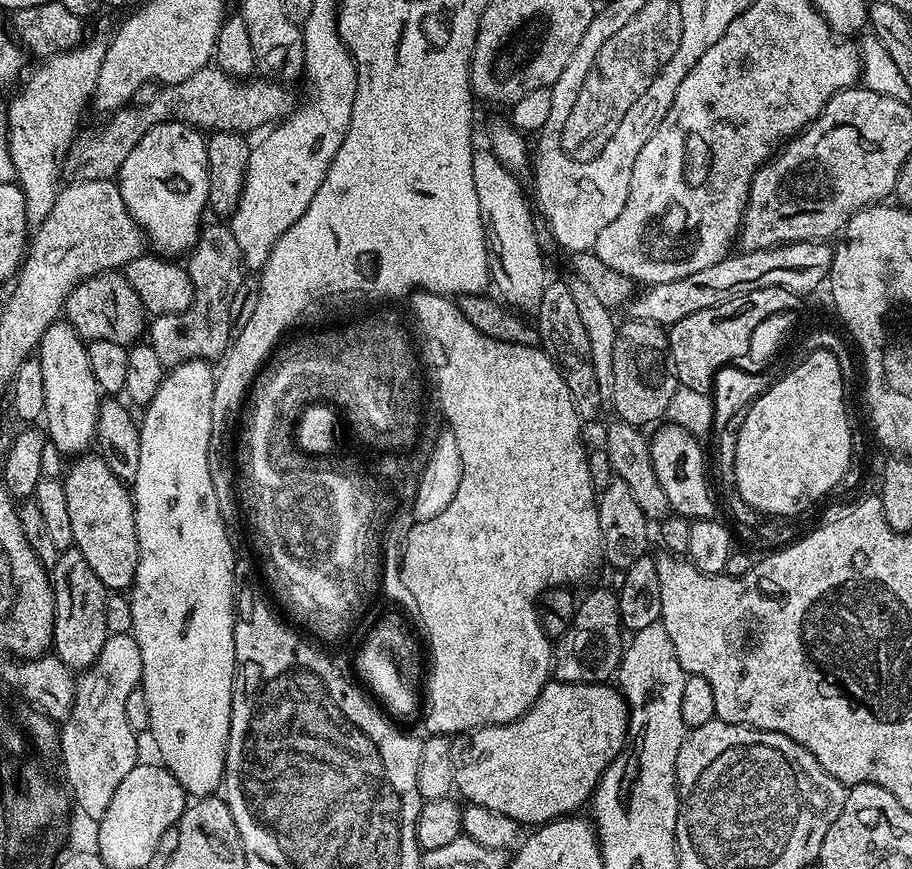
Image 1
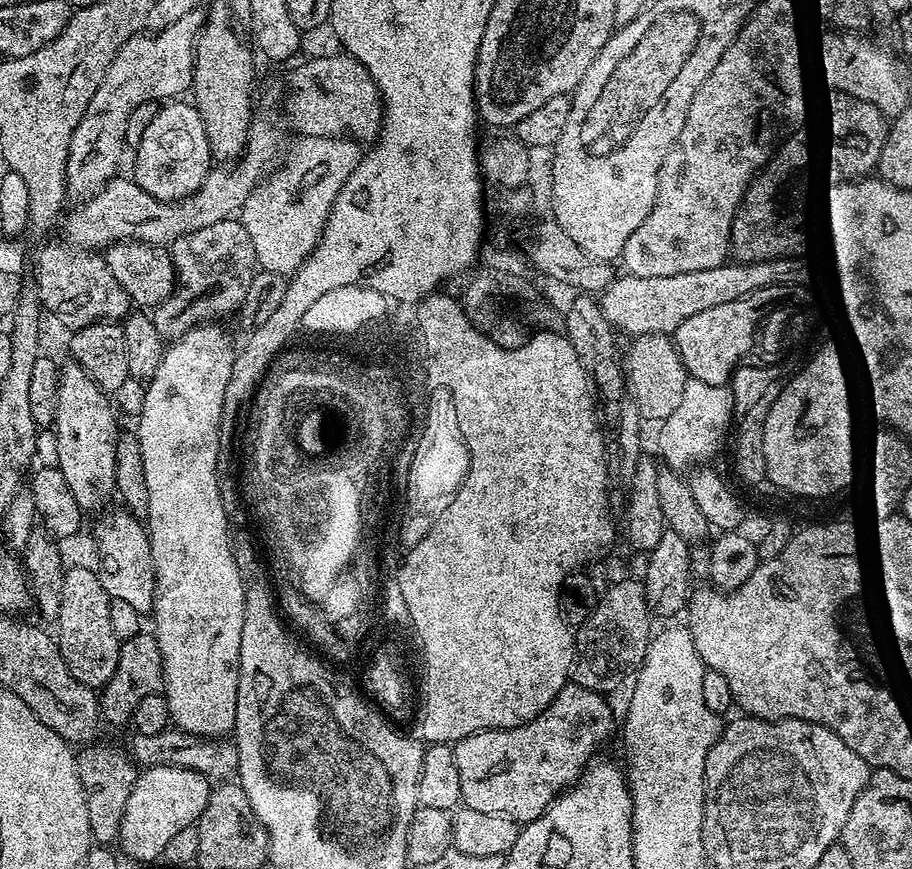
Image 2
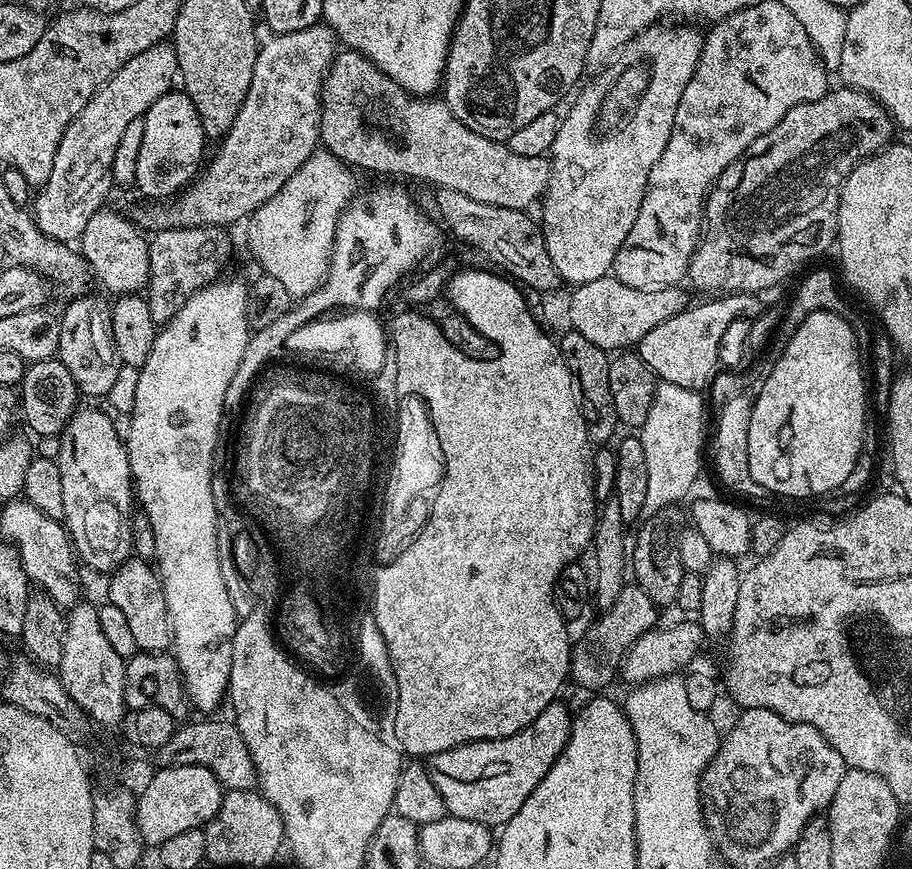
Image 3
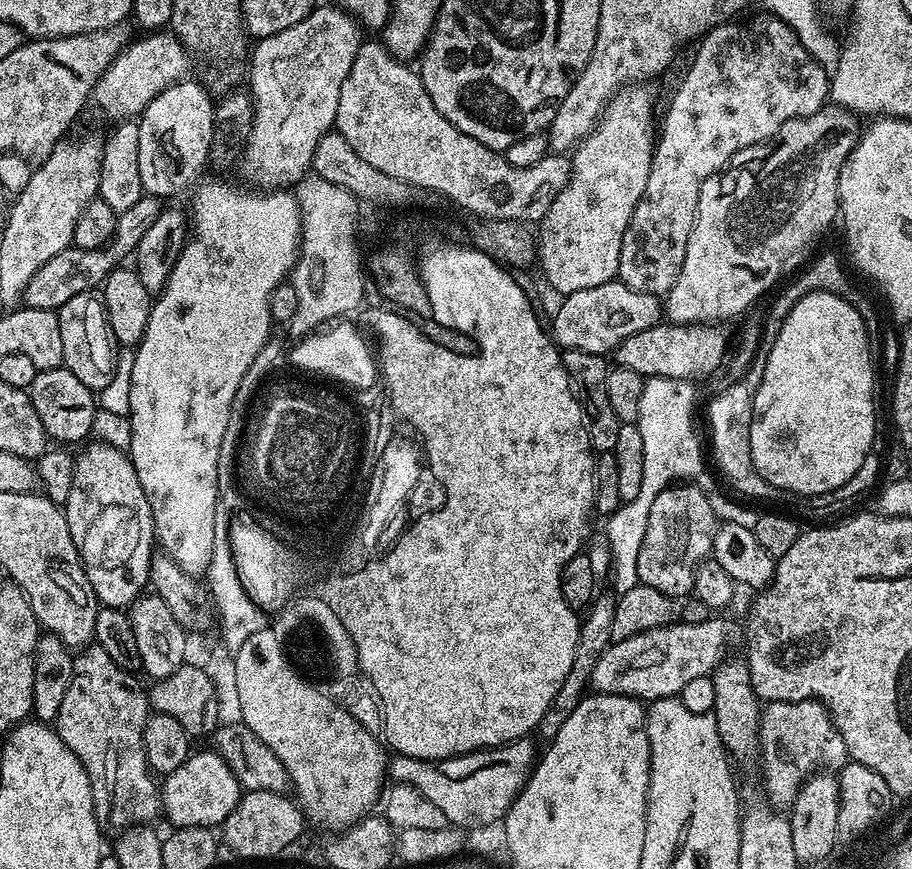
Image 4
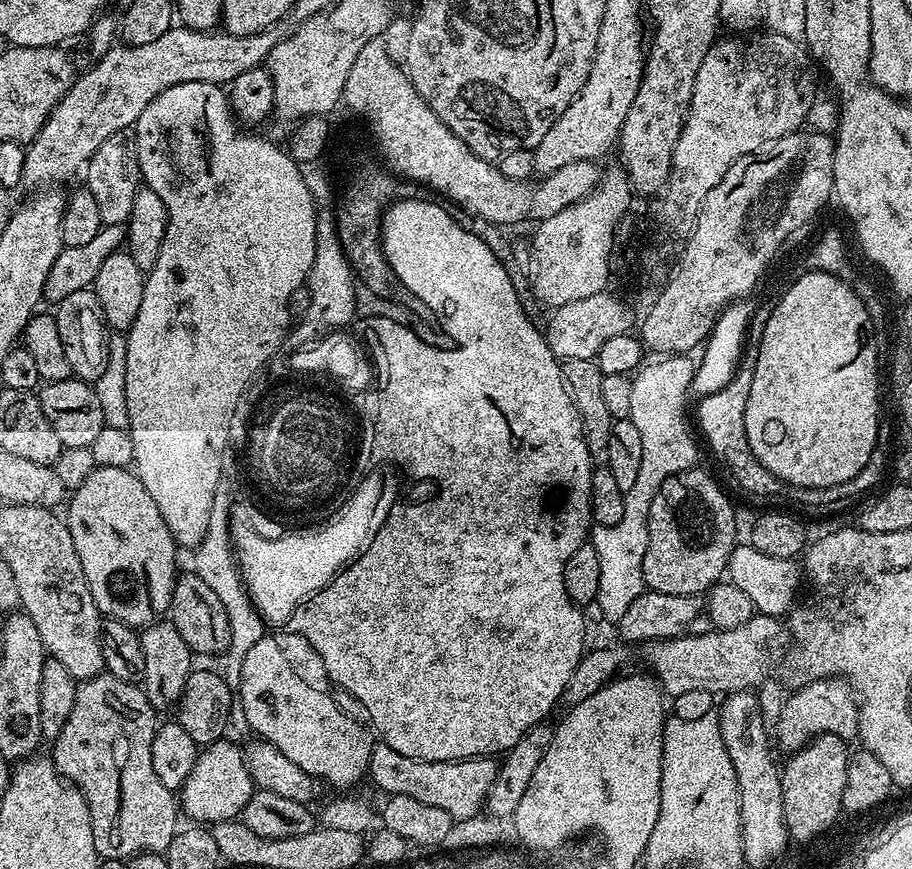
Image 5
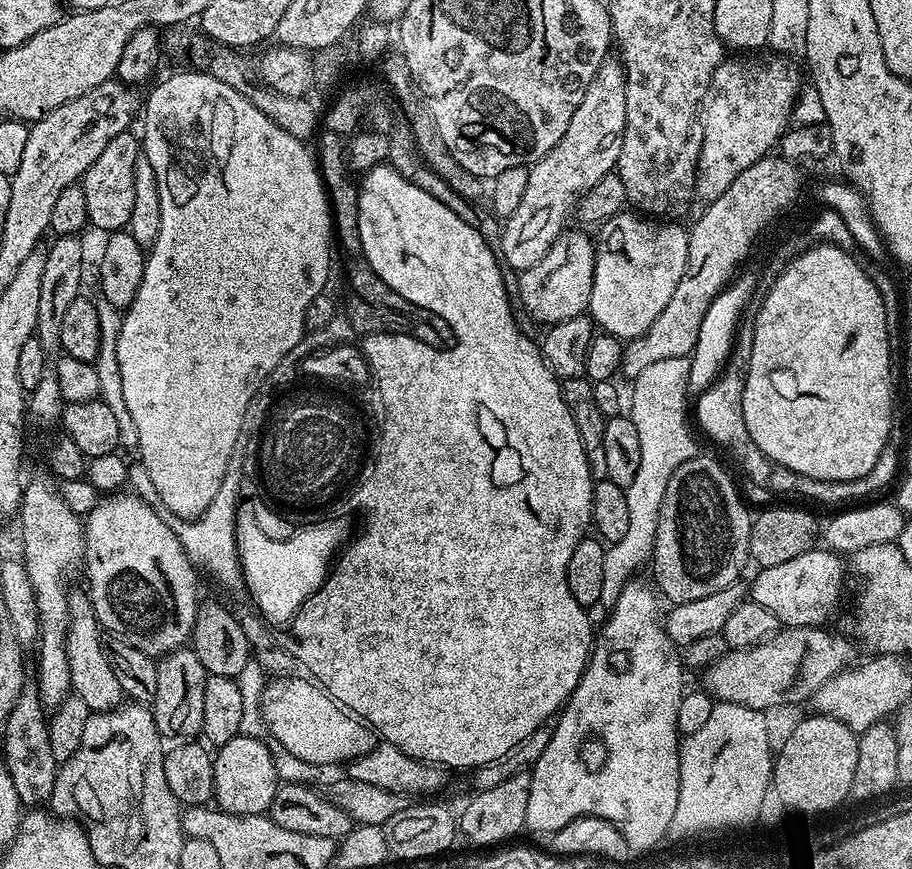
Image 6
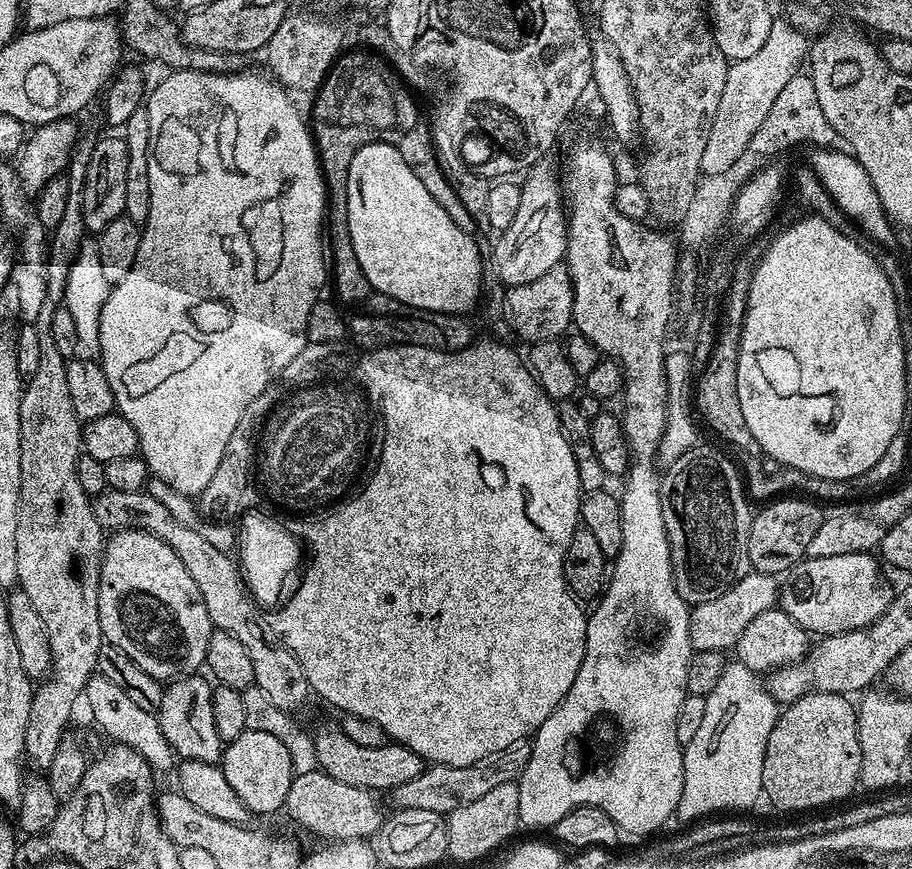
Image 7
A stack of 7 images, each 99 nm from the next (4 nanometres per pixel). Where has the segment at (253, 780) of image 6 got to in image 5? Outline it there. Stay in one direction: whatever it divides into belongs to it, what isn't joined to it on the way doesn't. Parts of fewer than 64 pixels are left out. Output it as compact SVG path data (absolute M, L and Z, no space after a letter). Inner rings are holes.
M221 738L197 755L194 770L178 793L178 804L183 815L185 812L192 819L189 821L200 826L211 826L224 820L236 820L250 802L253 791L254 785L241 745Z

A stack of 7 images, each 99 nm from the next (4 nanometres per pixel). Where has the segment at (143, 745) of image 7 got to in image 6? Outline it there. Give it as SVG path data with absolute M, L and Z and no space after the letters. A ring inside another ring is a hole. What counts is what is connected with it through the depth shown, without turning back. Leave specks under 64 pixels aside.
M73 595L70 600L70 623L68 637L64 640L66 658L70 662L70 682L72 692L82 702L86 702L89 713L108 712L111 708L120 707L125 699L124 692L118 686L118 678L114 670L110 670L110 662L106 662L106 654L100 648L102 629L96 615L92 613L92 602L87 595Z

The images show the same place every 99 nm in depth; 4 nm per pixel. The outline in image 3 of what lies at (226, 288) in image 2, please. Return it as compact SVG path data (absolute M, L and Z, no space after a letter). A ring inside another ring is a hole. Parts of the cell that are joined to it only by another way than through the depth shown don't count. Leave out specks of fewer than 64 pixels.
M223 227L218 228L161 228L148 241L150 274L146 285L146 299L150 318L157 326L168 323L178 310L200 288L221 279L220 271L232 256L232 244Z

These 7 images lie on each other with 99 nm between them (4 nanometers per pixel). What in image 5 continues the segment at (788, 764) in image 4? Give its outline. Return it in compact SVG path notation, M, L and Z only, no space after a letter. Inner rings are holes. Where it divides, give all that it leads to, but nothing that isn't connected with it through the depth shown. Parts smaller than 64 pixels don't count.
M839 678L813 680L811 684L797 687L789 695L782 708L781 718L774 727L774 740L781 744L788 754L807 748L817 738L839 738L851 741L857 735L860 726L860 710L854 699L854 693L845 681Z

